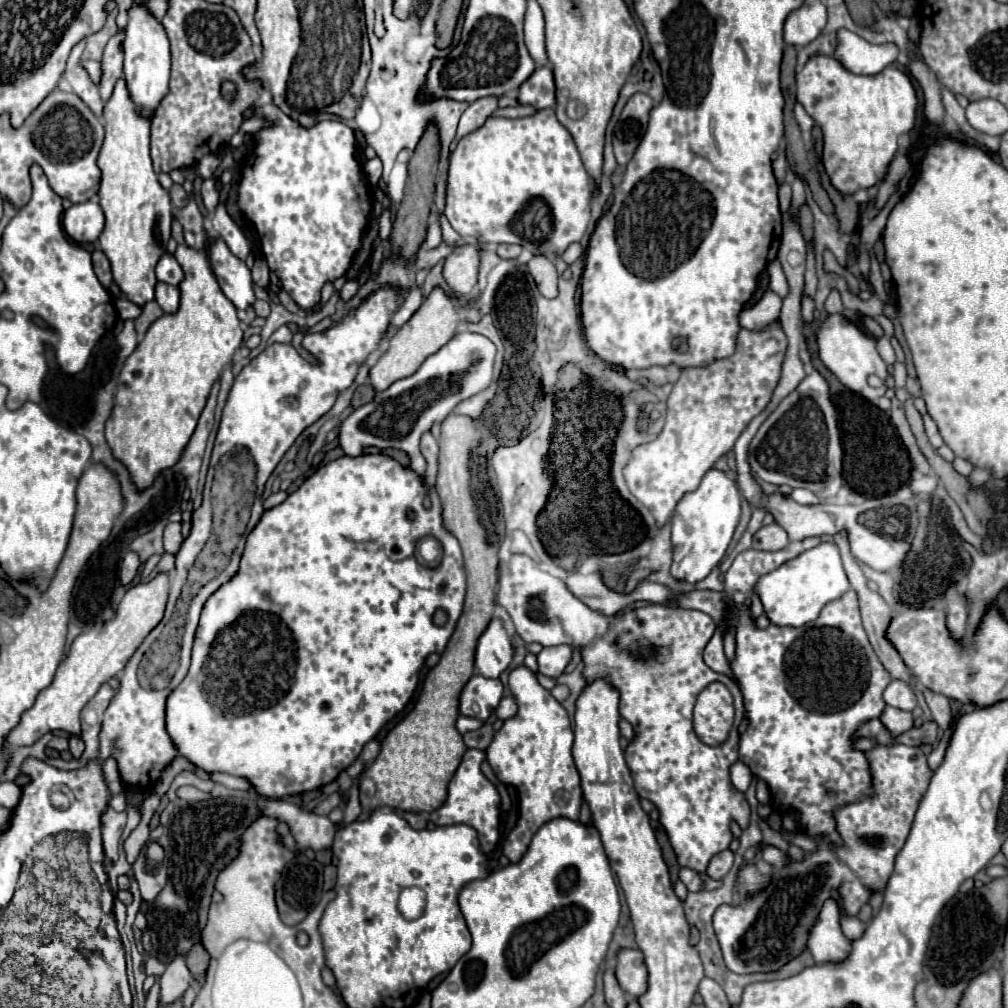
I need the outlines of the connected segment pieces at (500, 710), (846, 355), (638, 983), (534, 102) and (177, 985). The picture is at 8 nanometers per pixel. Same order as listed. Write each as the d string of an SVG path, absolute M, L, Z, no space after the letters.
M513 696L503 697L495 709L495 714L501 720L509 720L517 714L517 709L517 702Z
M841 314L827 316L827 320L823 320L821 326L817 328L817 346L819 346L821 362L839 378L839 382L843 382L849 390L861 394L869 402L875 402L879 396L883 396L887 392L887 386L883 384L881 388L869 388L867 386L867 376L877 374L883 382L889 376L887 364L881 360L875 344L877 344L875 338L865 336L861 332L861 328L857 328L857 324L845 322L845 318Z
M625 948L625 952L617 956L615 978L621 990L633 998L639 998L647 990L647 968L641 950Z
M551 66L537 68L519 88L519 104L531 104L537 110L555 106L555 80Z
M177 956L167 966L167 970L163 972L163 976L159 980L159 986L161 986L159 1002L161 1002L161 1006L169 1006L169 1004L177 1002L185 994L189 984L191 984L191 972L185 966L185 958Z

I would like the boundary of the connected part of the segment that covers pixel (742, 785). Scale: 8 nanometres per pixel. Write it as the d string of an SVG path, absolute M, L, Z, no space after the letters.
M735 762L731 766L731 782L733 782L733 786L737 790L745 792L747 786L749 786L749 782L751 782L751 770L743 762Z

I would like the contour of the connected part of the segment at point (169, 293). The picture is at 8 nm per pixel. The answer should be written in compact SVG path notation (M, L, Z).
M159 282L155 288L155 300L163 308L165 314L175 314L179 310L179 300L181 300L179 288Z

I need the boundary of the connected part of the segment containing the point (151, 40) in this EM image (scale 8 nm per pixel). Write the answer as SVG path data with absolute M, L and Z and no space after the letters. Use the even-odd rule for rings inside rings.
M133 2L129 8L129 24L125 28L123 52L125 52L123 76L127 80L131 98L135 100L135 106L139 108L139 112L151 118L155 112L155 104L159 104L159 100L167 94L167 88L169 88L171 50L169 50L169 38L163 24L139 2Z

